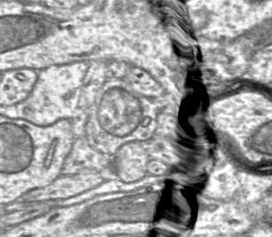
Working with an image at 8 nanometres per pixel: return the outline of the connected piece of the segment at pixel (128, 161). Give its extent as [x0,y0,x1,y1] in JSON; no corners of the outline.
[111,143,149,183]

